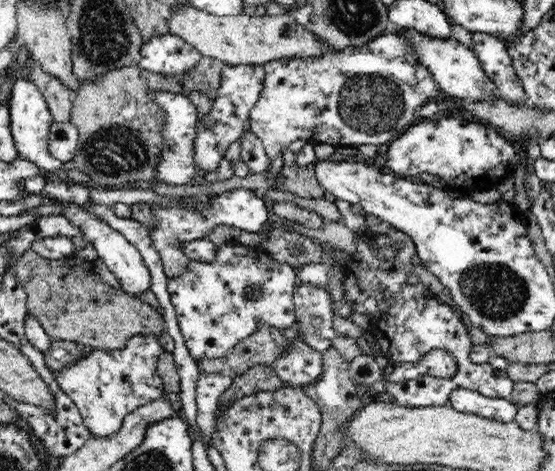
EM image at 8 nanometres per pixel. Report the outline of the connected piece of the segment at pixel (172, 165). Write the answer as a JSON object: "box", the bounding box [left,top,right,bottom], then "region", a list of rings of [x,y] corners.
{"box":[154,90,203,186],"region":[[[164,90],[154,91],[157,102],[160,103],[162,110],[165,111],[165,118],[168,124],[164,128],[165,139],[170,144],[170,149],[164,152],[164,160],[158,165],[158,180],[165,183],[175,184],[195,184],[203,186],[202,178],[199,176],[199,170],[194,166],[194,138],[195,123],[199,119],[200,114],[197,112],[196,105],[183,94],[174,94]]]}

